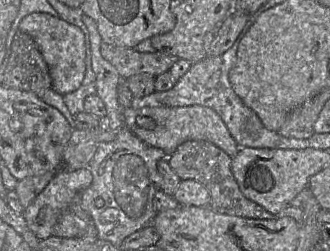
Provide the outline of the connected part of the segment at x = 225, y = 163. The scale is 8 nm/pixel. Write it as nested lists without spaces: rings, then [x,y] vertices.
[[[188,141],[180,145],[176,151],[168,156],[171,169],[178,175],[181,181],[193,180],[201,184],[210,194],[210,208],[220,214],[238,216],[251,219],[279,219],[283,217],[293,218],[299,225],[303,220],[303,210],[288,205],[278,214],[272,214],[263,207],[247,199],[239,189],[232,173],[232,157],[223,150],[206,141]]]

